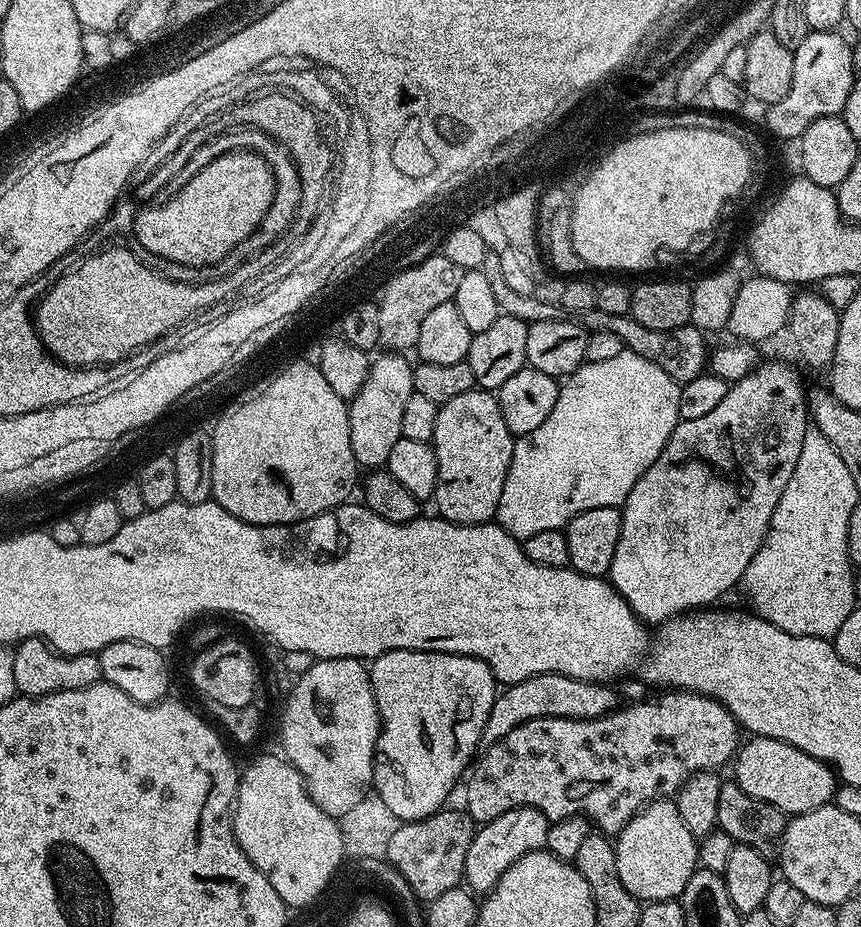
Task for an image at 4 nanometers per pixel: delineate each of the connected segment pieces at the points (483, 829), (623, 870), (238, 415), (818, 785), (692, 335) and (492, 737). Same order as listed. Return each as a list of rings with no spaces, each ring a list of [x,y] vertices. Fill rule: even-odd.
[[[530,806],[506,810],[506,814],[498,814],[498,818],[479,825],[472,835],[470,850],[466,850],[463,883],[476,894],[491,892],[502,874],[506,874],[506,870],[510,870],[510,866],[518,862],[518,858],[547,849],[549,827],[546,814]]]
[[[657,798],[646,805],[638,815],[630,818],[626,826],[615,837],[616,857],[618,858],[618,878],[622,878],[622,886],[634,894],[641,902],[658,902],[659,900],[675,900],[686,890],[686,882],[696,873],[698,867],[698,840],[686,830],[686,822],[682,822],[682,814],[678,814],[675,803],[668,798]]]
[[[299,362],[286,370],[285,376],[279,376],[254,402],[240,404],[226,418],[217,419],[210,435],[214,466],[211,499],[239,520],[251,524],[293,524],[349,503],[348,495],[355,484],[357,487],[358,465],[354,450],[350,450],[348,404],[334,394],[315,363]]]
[[[753,735],[749,742],[741,743],[735,757],[734,782],[750,798],[762,804],[778,806],[786,814],[812,812],[835,797],[838,777],[825,761],[814,758],[792,744],[774,738]]]
[[[597,310],[587,313],[586,324],[597,332],[610,330],[610,334],[618,334],[627,351],[646,358],[646,362],[654,362],[654,366],[666,370],[666,374],[670,374],[670,378],[674,378],[678,385],[704,374],[710,362],[710,344],[704,341],[705,333],[691,322],[678,326],[678,330],[650,330],[650,326],[642,326],[642,322],[632,319],[631,315],[611,316]]]
[[[543,672],[517,684],[509,684],[497,695],[494,706],[490,706],[490,718],[486,718],[480,748],[494,746],[494,742],[506,738],[510,730],[538,718],[597,720],[603,716],[609,716],[622,704],[619,694],[612,688],[615,687],[604,682],[570,678],[566,674],[554,674],[553,672]]]

